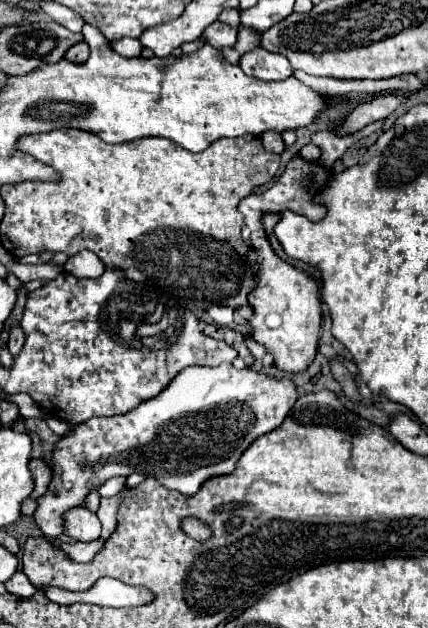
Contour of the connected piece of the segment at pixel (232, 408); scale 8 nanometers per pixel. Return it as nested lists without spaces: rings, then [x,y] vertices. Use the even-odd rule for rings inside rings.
[[[219,364],[215,368],[189,366],[189,370],[181,370],[181,374],[177,374],[177,378],[159,394],[159,398],[143,402],[121,416],[91,418],[61,438],[51,460],[53,480],[49,490],[37,500],[39,506],[33,514],[35,524],[45,536],[59,538],[63,534],[63,514],[69,508],[79,506],[91,488],[101,486],[113,476],[129,476],[133,472],[153,476],[165,488],[191,496],[207,478],[231,474],[237,468],[241,454],[261,434],[267,434],[283,424],[297,398],[297,388],[289,378],[275,378],[253,368],[235,368],[233,364]]]

